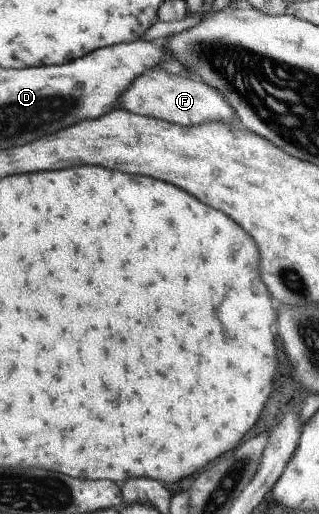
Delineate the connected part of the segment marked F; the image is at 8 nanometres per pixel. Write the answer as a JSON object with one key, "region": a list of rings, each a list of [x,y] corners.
{"region":[[[148,69],[134,83],[130,83],[124,93],[120,93],[118,107],[132,114],[149,116],[180,125],[200,125],[200,123],[228,123],[234,114],[232,107],[222,99],[221,91],[212,89],[202,81],[191,81],[186,77],[166,73],[162,69]]]}

